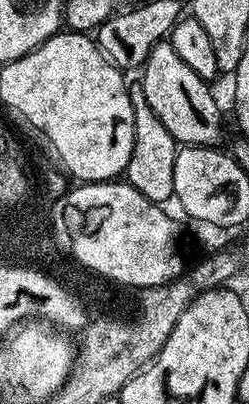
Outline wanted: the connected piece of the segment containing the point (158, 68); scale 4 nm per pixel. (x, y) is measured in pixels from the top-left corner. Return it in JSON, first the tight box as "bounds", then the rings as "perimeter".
{"bounds":[142,40,224,147],"perimeter":[[[161,40],[153,47],[143,65],[142,74],[143,101],[157,114],[159,122],[172,134],[175,143],[189,147],[217,147],[223,143],[221,141],[224,134],[222,114],[210,90],[211,85],[179,58],[168,40]]]}

